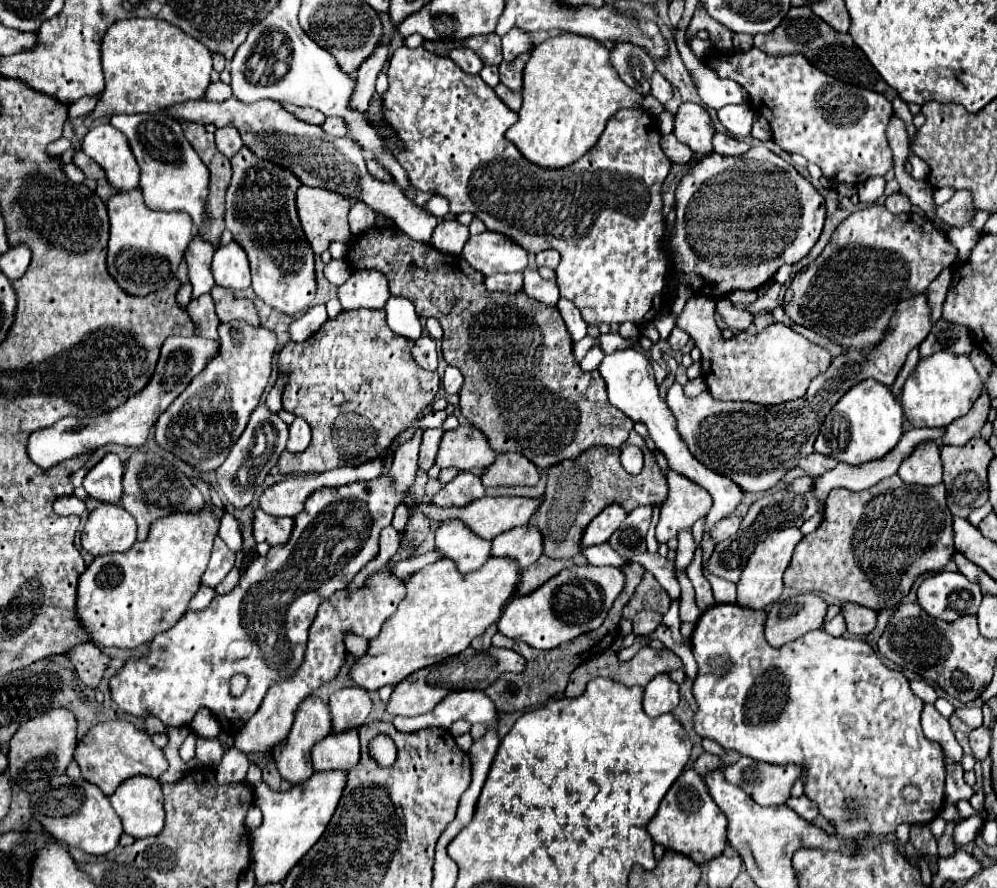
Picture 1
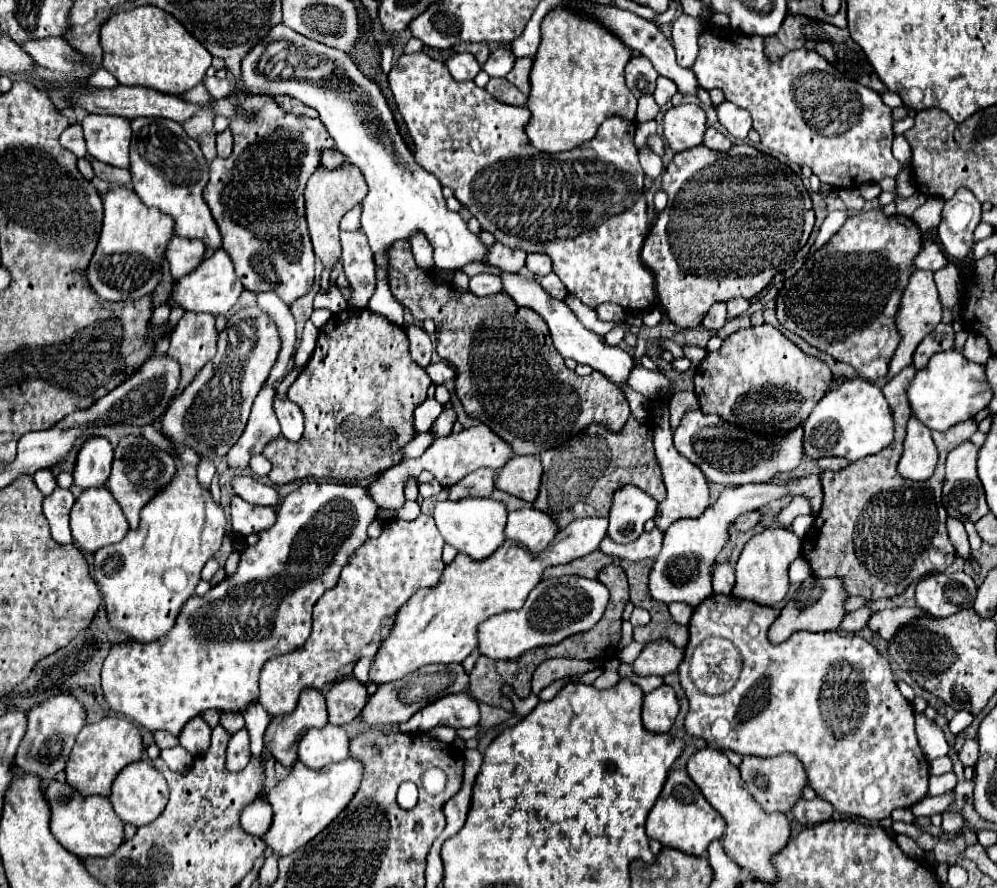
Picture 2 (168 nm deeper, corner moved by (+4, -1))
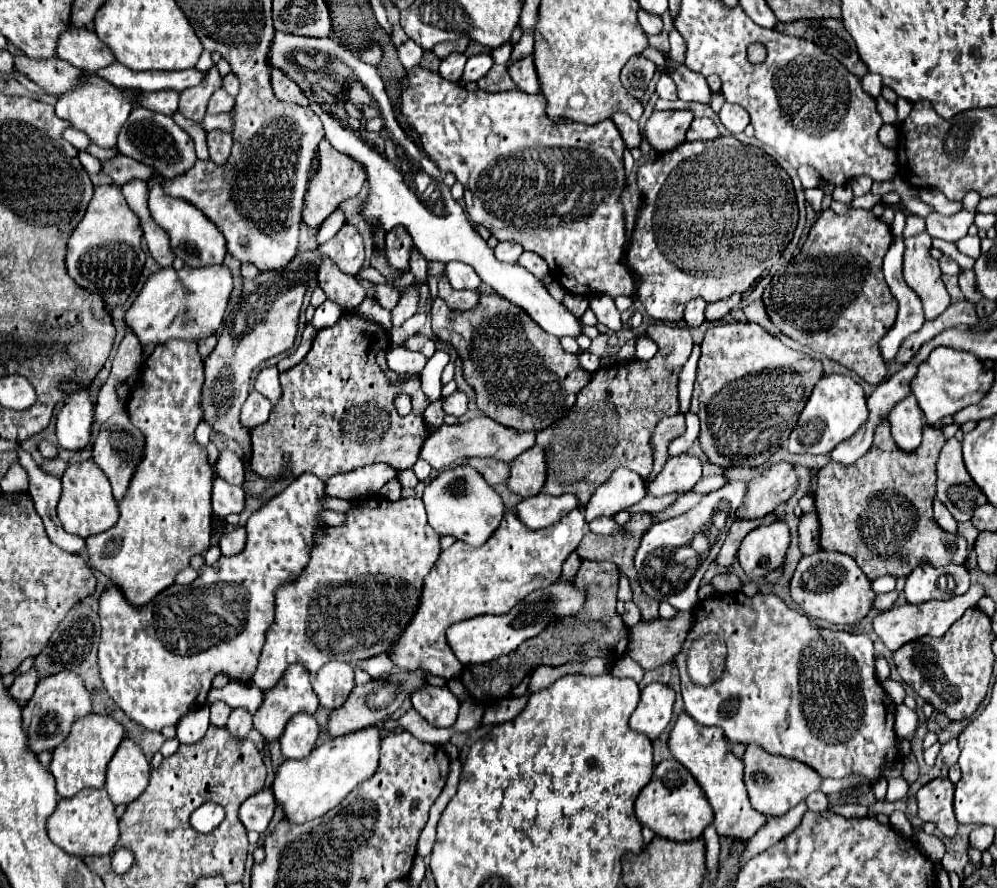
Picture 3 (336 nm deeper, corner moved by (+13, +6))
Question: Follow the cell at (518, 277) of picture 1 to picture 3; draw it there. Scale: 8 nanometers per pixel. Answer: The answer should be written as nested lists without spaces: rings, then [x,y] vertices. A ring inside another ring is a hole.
[[[452,261],[446,265],[446,277],[450,279],[454,289],[470,289],[470,291],[478,291],[482,287],[482,279],[478,277],[478,273],[464,263]]]

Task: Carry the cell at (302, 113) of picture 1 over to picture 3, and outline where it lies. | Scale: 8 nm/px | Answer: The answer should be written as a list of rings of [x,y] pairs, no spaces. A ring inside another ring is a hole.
[[[274,69],[272,71],[272,89],[274,89],[274,95],[280,99],[280,101],[290,101],[290,103],[296,103],[296,105],[308,105],[308,99],[306,95],[300,91],[300,87],[288,77],[284,75],[282,71]]]

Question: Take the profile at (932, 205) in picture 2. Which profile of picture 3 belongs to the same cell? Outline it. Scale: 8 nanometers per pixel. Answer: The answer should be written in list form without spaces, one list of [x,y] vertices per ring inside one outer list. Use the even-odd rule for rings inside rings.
[[[962,209],[960,213],[952,217],[944,217],[936,211],[932,211],[926,217],[926,231],[930,237],[940,237],[944,241],[956,241],[962,239],[968,233],[968,227],[974,223],[974,211]]]

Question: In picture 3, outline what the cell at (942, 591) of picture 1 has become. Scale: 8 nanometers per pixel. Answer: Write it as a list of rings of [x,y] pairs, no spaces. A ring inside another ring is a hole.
[[[918,565],[908,577],[904,595],[908,603],[926,603],[926,601],[946,601],[956,595],[964,595],[970,587],[970,575],[964,565]]]

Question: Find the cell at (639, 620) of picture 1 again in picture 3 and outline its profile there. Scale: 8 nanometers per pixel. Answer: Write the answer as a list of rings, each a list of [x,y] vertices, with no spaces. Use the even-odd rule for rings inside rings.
[[[632,601],[626,603],[626,611],[624,611],[622,619],[624,619],[624,623],[626,623],[628,627],[632,627],[632,625],[636,625],[636,623],[640,621],[640,611],[638,611],[638,607],[636,607]]]

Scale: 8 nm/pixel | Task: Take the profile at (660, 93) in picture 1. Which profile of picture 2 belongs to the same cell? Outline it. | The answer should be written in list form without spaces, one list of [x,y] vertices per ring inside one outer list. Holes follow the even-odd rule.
[[[659,76],[659,78],[657,78],[657,88],[655,88],[655,94],[653,94],[655,100],[657,100],[657,104],[659,104],[659,106],[667,104],[675,94],[677,94],[677,86],[675,86],[675,82],[669,80],[669,78]]]

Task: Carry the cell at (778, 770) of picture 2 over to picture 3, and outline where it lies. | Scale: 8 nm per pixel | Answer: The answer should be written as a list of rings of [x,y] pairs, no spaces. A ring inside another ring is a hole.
[[[748,745],[742,761],[744,761],[744,783],[750,803],[756,811],[760,811],[766,817],[780,817],[788,813],[792,807],[804,801],[812,791],[816,791],[822,781],[822,777],[810,767],[806,767],[806,763],[786,759],[782,755],[780,757],[772,755],[758,745]]]

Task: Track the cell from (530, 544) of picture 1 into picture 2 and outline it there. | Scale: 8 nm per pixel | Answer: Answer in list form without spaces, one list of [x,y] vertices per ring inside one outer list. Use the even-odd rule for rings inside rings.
[[[521,508],[509,512],[505,536],[523,544],[533,554],[541,552],[559,532],[559,524],[549,514],[535,508]]]

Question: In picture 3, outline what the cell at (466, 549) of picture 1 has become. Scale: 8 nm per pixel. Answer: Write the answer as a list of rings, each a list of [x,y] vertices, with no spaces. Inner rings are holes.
[[[452,467],[442,471],[424,489],[422,497],[428,513],[428,523],[438,535],[452,535],[472,547],[482,547],[496,531],[504,517],[504,505],[500,495],[482,479],[472,467]]]

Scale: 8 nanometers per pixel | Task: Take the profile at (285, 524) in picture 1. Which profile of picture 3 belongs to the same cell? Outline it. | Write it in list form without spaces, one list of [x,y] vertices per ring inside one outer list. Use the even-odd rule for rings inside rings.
[[[220,477],[214,481],[214,489],[212,489],[214,515],[218,515],[218,517],[226,517],[232,513],[240,515],[246,507],[244,503],[246,503],[246,493],[242,487],[234,487]]]

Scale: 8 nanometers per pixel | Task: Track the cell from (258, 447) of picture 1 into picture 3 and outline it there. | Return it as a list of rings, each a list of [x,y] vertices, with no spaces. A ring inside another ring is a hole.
[[[252,391],[242,407],[242,427],[246,427],[246,431],[254,429],[256,425],[266,423],[268,415],[270,415],[270,401],[264,399],[262,395],[258,395],[256,391]]]

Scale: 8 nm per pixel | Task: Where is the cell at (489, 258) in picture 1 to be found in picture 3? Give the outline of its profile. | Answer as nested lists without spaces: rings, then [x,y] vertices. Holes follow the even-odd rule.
[[[500,241],[496,247],[494,247],[494,255],[498,261],[506,261],[506,263],[516,263],[520,253],[524,249],[518,245],[518,243],[510,243],[510,241]]]

